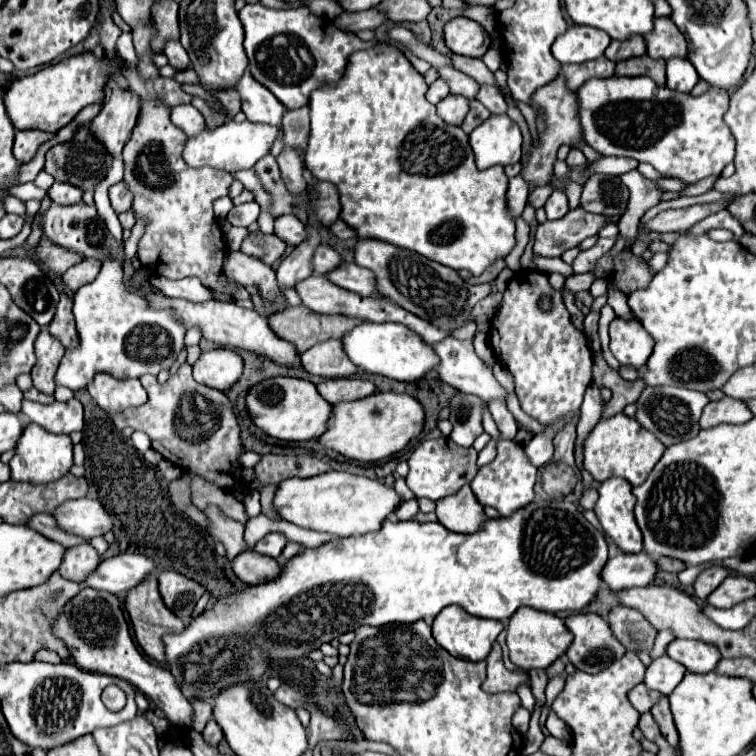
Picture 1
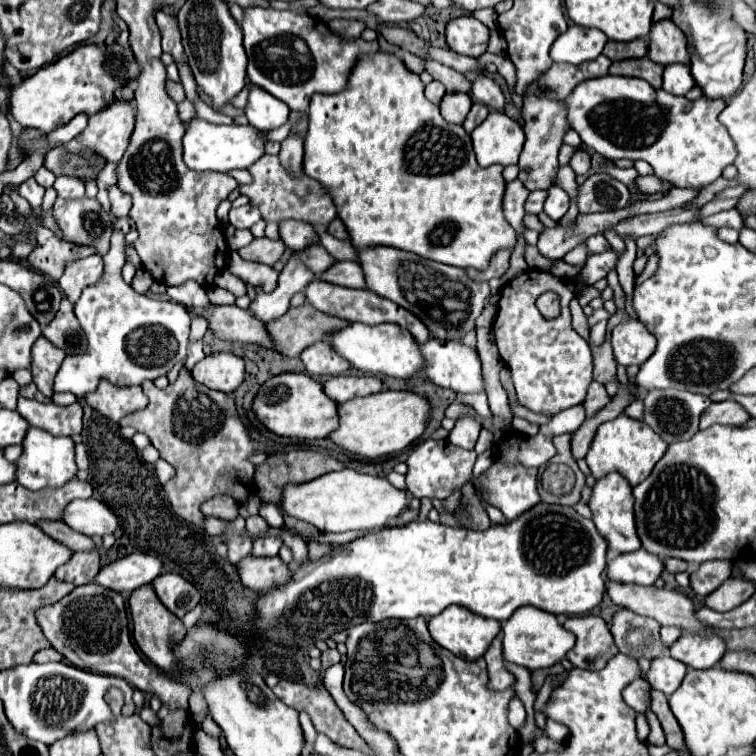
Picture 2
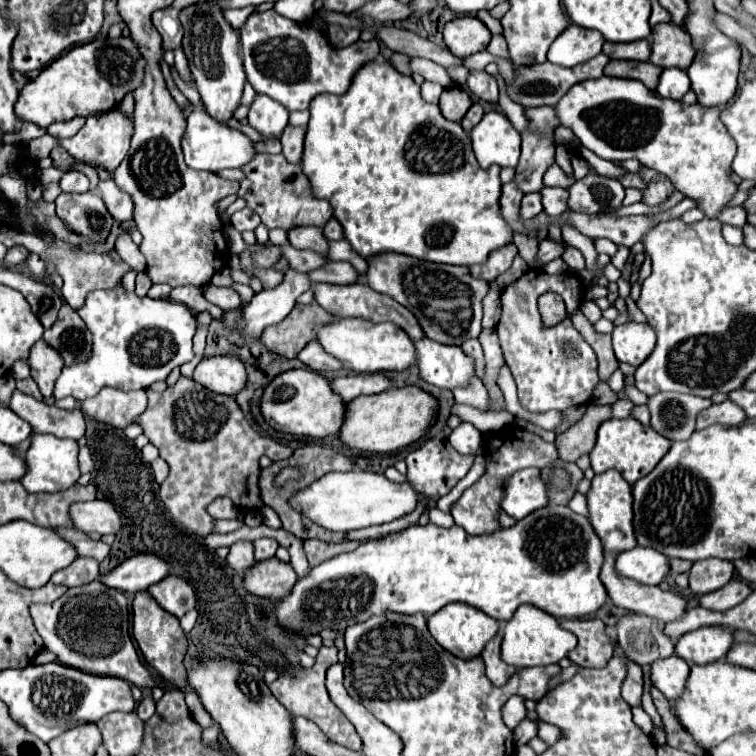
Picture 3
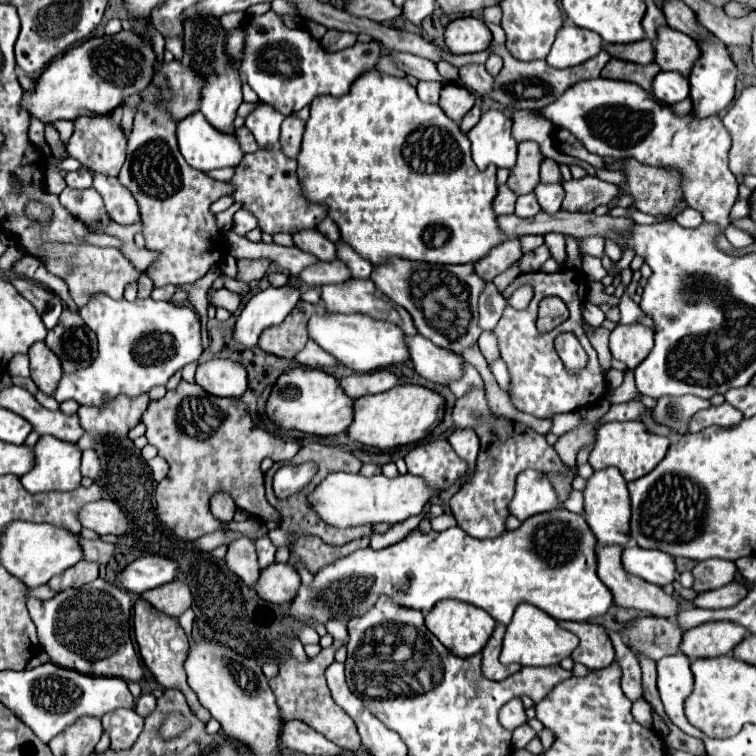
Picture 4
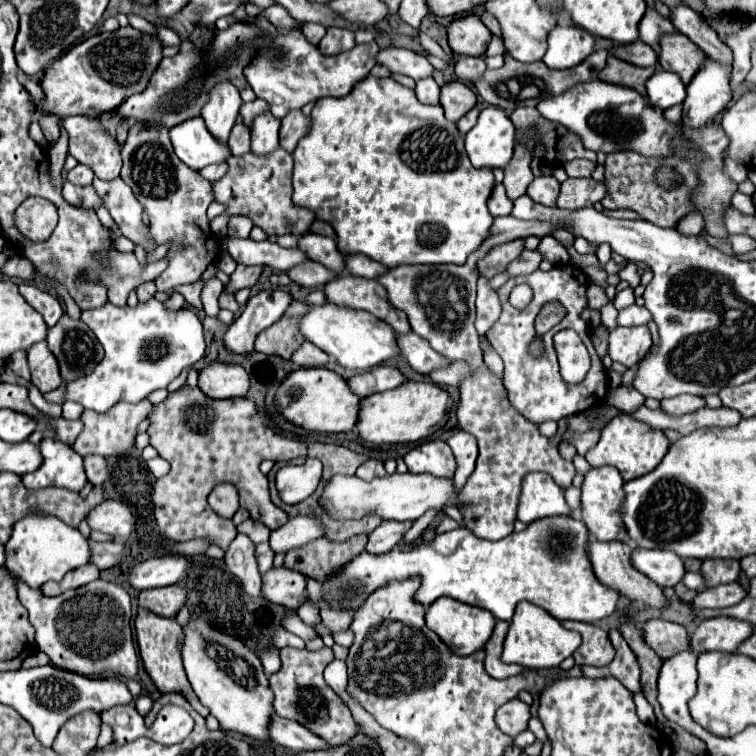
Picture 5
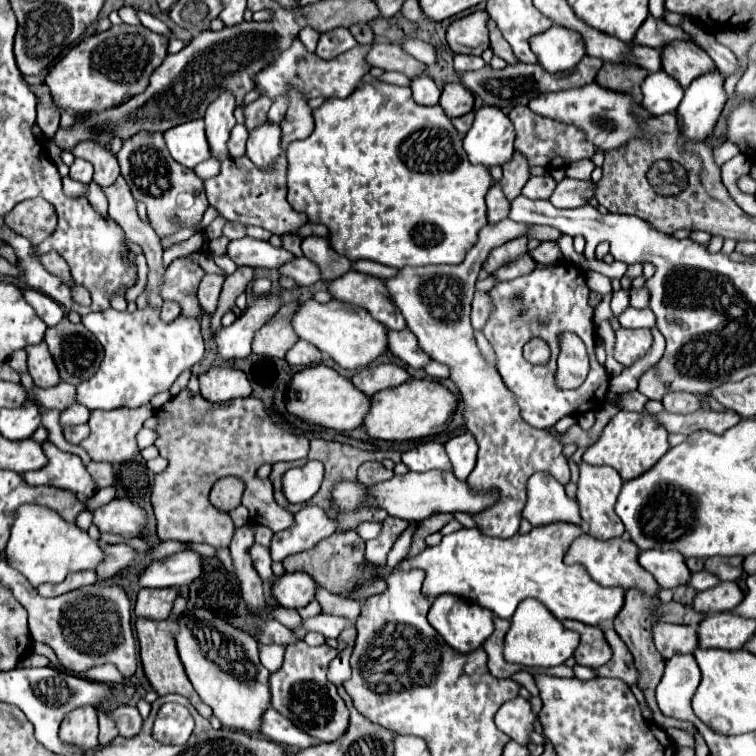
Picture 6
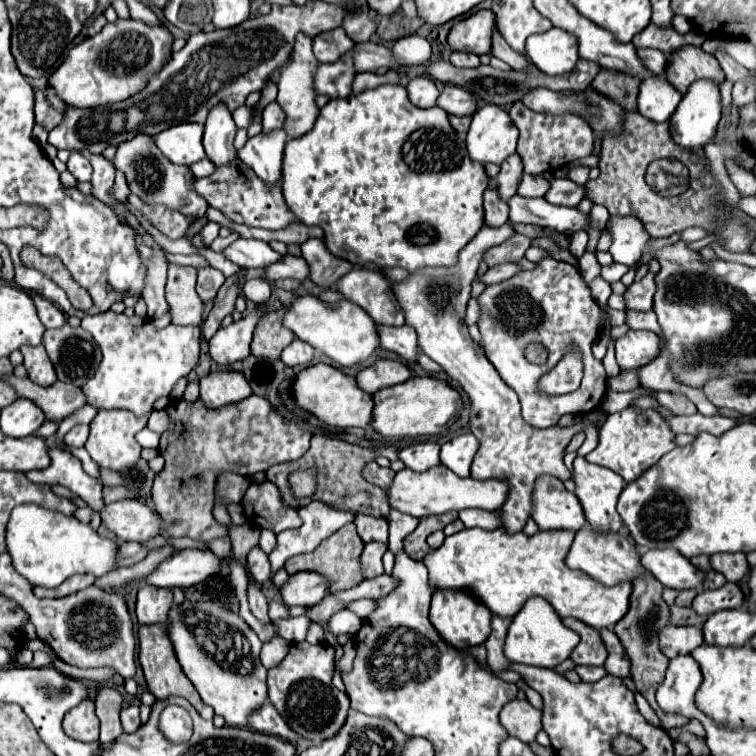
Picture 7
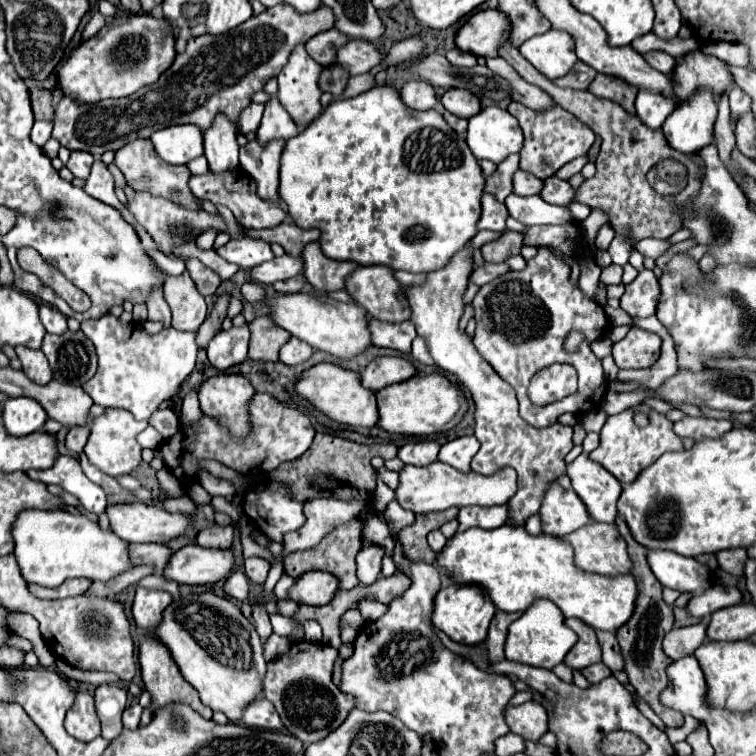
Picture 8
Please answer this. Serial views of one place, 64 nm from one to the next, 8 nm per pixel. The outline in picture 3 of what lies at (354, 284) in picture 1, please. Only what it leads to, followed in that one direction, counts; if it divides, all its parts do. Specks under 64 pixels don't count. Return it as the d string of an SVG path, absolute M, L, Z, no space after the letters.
M326 262L322 268L310 272L312 282L330 282L330 284L356 284L360 282L360 274L350 262Z

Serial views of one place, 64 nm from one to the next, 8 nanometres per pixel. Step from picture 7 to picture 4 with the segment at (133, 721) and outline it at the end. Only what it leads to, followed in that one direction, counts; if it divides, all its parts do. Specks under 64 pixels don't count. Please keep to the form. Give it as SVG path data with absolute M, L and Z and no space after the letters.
M118 708L102 716L102 728L110 736L112 750L128 750L138 740L144 726L144 718L134 708Z

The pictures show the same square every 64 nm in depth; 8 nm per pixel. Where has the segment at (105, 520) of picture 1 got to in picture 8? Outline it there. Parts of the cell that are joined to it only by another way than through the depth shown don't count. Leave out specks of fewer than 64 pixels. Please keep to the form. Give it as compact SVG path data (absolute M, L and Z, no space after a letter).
M130 502L130 504L112 504L106 508L106 514L110 518L110 528L116 536L120 536L124 542L168 542L176 536L188 536L196 540L196 532L192 530L188 518L184 514L170 514L158 506L146 506L142 502Z

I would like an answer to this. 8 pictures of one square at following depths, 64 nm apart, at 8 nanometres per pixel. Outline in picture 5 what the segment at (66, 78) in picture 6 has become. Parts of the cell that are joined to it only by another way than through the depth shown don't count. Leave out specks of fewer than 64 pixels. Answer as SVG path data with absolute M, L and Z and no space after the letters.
M128 26L116 32L102 32L86 38L70 48L62 58L54 60L40 82L44 98L36 102L38 114L54 114L58 118L84 114L96 118L116 110L126 98L142 92L162 60L162 42Z

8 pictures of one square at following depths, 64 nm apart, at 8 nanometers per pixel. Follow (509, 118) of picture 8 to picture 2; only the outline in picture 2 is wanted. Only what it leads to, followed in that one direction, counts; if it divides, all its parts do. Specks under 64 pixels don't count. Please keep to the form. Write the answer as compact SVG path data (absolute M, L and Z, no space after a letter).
M492 110L488 118L472 130L470 136L480 168L488 168L492 164L518 164L524 132L520 124L508 118L504 112Z

